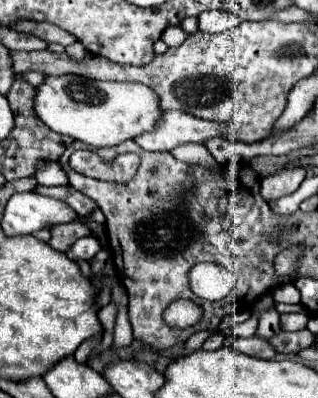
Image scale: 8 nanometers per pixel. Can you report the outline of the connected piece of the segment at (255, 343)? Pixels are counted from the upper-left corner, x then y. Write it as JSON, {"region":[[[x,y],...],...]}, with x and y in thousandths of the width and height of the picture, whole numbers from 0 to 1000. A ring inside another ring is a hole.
{"region":[[[805,842],[780,852],[742,852],[736,877],[774,892],[792,892],[792,897],[818,897],[818,902],[855,902],[868,892],[862,872]]]}

